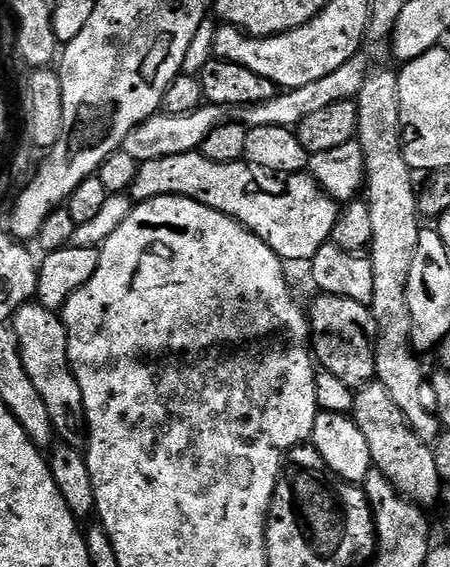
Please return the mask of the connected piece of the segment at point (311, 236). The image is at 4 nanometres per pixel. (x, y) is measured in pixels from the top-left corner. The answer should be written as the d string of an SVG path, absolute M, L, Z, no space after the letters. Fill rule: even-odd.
M198 151L181 155L165 155L161 159L142 162L136 171L136 178L133 179L129 196L135 203L158 197L191 197L213 211L221 211L226 217L240 221L249 232L262 239L278 257L282 257L287 263L291 261L309 263L313 255L317 255L317 251L321 251L321 247L332 240L334 225L341 212L340 206L330 195L323 192L321 186L311 178L310 172L274 173L245 160L213 163L213 159L205 159L205 155Z

